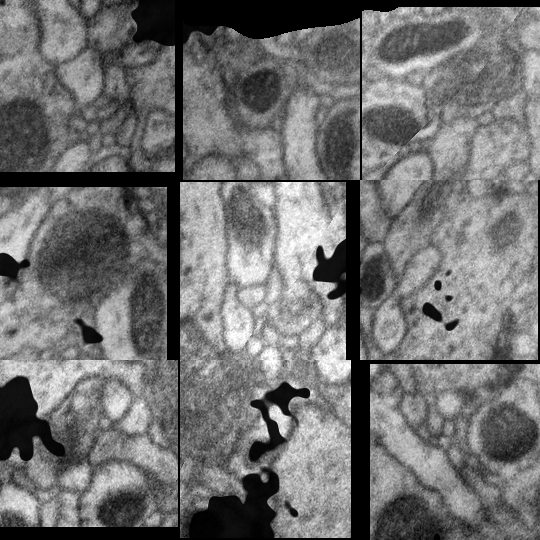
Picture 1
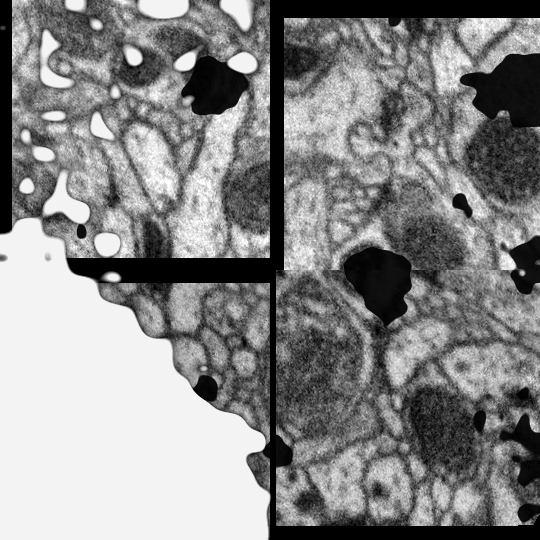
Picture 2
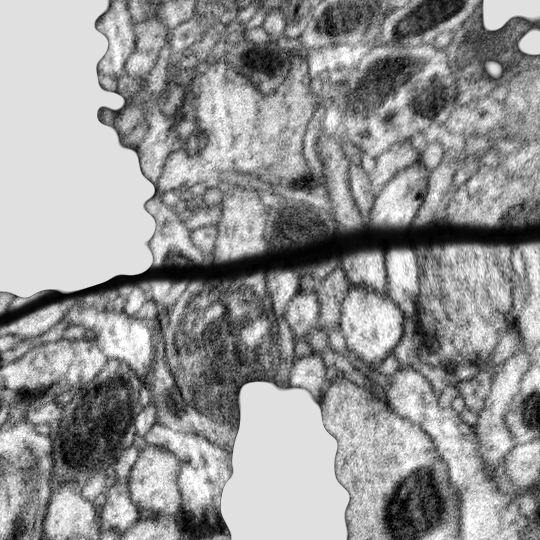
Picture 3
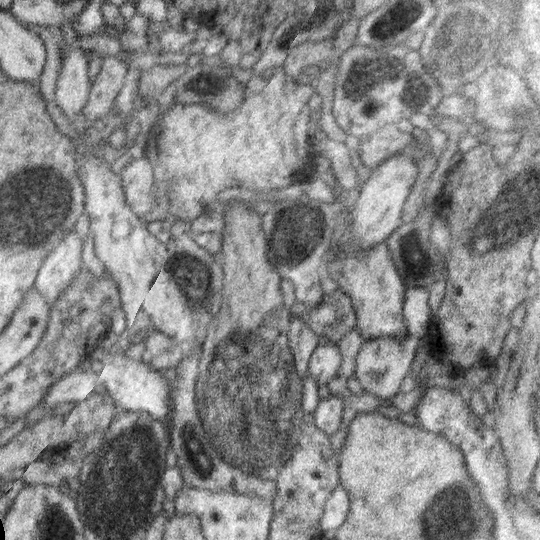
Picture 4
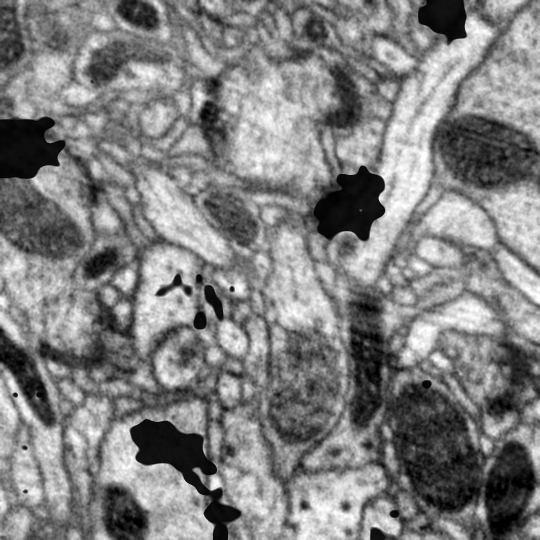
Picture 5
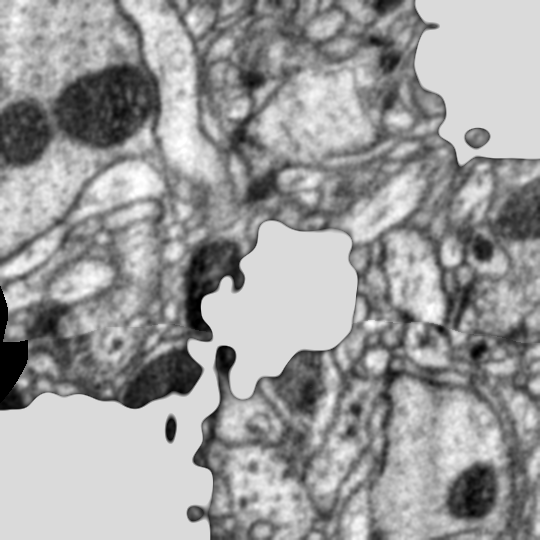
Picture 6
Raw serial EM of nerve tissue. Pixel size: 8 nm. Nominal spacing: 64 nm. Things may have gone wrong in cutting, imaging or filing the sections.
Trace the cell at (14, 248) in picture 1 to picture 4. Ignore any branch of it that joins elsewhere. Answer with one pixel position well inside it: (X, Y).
(26, 330)

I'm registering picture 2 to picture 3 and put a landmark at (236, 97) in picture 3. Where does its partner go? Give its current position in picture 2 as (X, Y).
(328, 95)

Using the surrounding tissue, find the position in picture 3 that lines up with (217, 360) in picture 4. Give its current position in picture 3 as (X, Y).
(191, 312)

